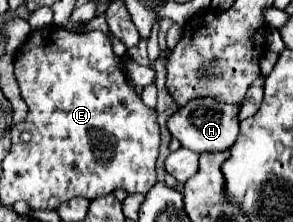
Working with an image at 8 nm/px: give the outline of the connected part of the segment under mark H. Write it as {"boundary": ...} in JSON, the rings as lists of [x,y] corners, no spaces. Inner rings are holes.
{"boundary":[[[201,98],[191,100],[187,106],[179,108],[167,122],[167,128],[173,138],[181,142],[183,148],[195,150],[195,152],[223,152],[229,150],[239,134],[239,106],[217,102],[213,98]]]}

